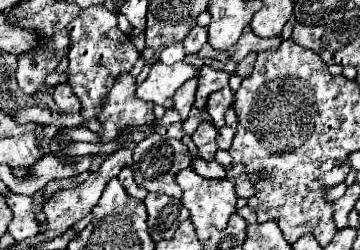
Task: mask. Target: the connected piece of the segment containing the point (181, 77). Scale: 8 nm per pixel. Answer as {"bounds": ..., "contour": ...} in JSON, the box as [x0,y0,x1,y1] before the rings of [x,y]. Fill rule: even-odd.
{"bounds":[136,62,194,108],"contour":[[[156,62],[150,70],[148,78],[136,88],[136,96],[140,100],[160,104],[164,108],[172,108],[172,96],[174,92],[194,74],[194,66],[188,62],[176,62],[174,66],[166,66],[162,62]]]}

